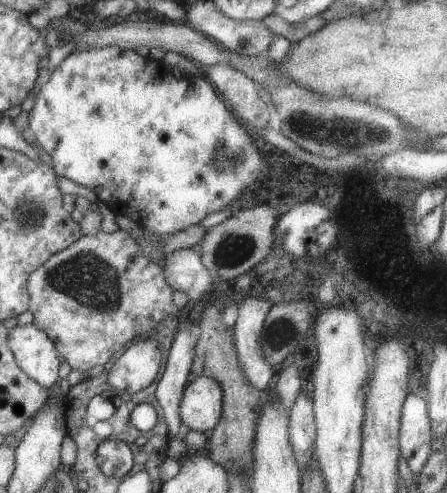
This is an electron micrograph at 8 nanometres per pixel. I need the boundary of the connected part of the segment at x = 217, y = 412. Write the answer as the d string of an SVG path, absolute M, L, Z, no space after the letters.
M196 377L184 387L180 401L181 423L191 431L212 430L222 414L223 392L219 384L208 377Z

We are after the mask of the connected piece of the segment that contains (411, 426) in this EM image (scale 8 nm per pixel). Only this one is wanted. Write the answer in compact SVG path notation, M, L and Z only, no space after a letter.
M412 388L400 409L398 442L400 456L417 477L431 453L430 421L421 392Z

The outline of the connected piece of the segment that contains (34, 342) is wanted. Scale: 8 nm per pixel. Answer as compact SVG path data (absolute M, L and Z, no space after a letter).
M32 323L8 330L7 345L16 361L31 380L48 389L59 380L60 359L53 342Z

